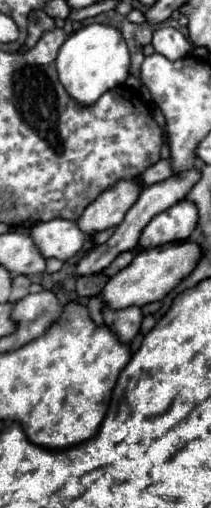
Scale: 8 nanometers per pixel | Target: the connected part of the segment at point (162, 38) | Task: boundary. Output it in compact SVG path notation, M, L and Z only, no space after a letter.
M159 28L153 34L153 42L151 44L153 44L155 52L163 54L169 60L181 60L181 58L189 56L191 50L193 50L191 42L175 28Z

